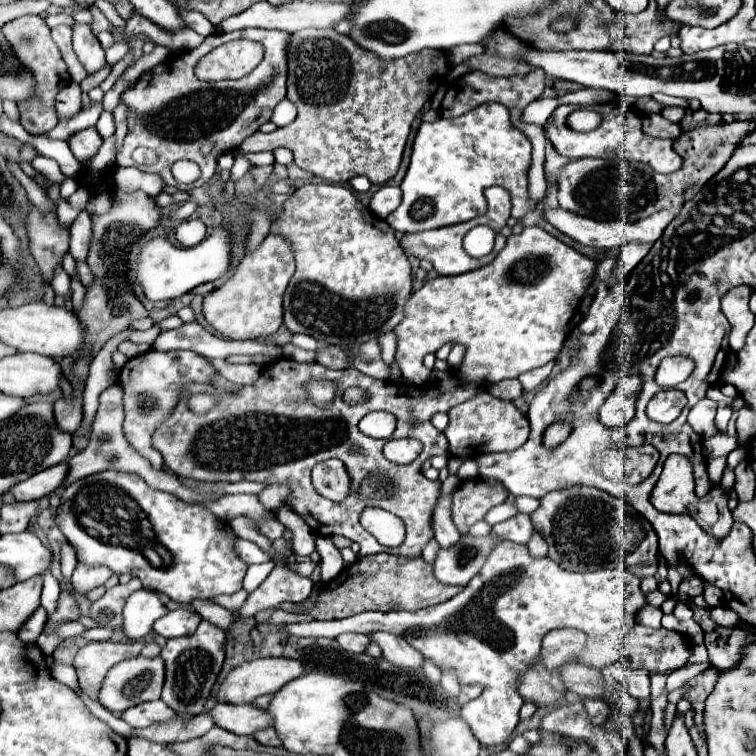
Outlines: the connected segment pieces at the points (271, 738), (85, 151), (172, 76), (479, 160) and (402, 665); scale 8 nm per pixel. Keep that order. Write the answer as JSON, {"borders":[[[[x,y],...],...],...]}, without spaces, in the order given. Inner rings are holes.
{"borders":[[[[271,727],[261,729],[261,731],[253,733],[251,737],[253,737],[257,743],[261,743],[261,745],[275,745],[275,743],[281,743],[281,741],[277,739],[277,733],[273,733],[273,731],[271,731]]],[[[95,127],[77,131],[77,133],[69,139],[71,151],[73,151],[73,155],[75,155],[81,163],[85,163],[85,161],[89,161],[91,157],[95,157],[97,151],[99,151],[99,147],[101,147],[101,143],[103,143],[103,139],[99,137],[99,133],[97,133]]],[[[265,29],[241,31],[239,39],[253,39],[263,45],[265,49],[263,61],[249,75],[237,81],[199,81],[193,75],[195,63],[211,49],[233,39],[235,39],[233,33],[209,35],[199,47],[183,51],[175,57],[169,57],[169,61],[155,65],[155,69],[151,71],[145,71],[135,83],[135,87],[123,93],[121,99],[129,107],[127,109],[129,135],[125,137],[123,149],[117,155],[117,165],[139,167],[147,173],[155,173],[165,181],[165,185],[173,187],[177,183],[171,175],[171,165],[179,159],[191,159],[201,167],[201,177],[197,181],[197,187],[201,187],[215,175],[219,153],[235,151],[249,135],[253,135],[259,129],[263,119],[265,123],[269,121],[273,107],[281,99],[285,99],[285,81],[287,81],[285,43],[289,39],[289,33],[265,31]],[[263,109],[265,109],[265,117],[263,117]],[[205,143],[215,145],[209,155],[201,153],[201,147]],[[137,147],[155,149],[159,155],[159,161],[153,163],[153,167],[135,165],[131,153]]],[[[485,103],[461,117],[441,117],[433,123],[421,123],[407,175],[401,181],[403,201],[385,221],[399,233],[417,233],[471,221],[485,213],[483,191],[491,185],[501,185],[511,193],[511,215],[523,219],[539,205],[539,201],[529,199],[527,173],[531,169],[531,151],[529,139],[513,127],[509,111],[501,103]]],[[[377,633],[371,637],[383,651],[383,657],[393,663],[399,669],[421,669],[423,667],[423,655],[409,647],[405,639],[397,639],[397,635],[385,635]]]]}

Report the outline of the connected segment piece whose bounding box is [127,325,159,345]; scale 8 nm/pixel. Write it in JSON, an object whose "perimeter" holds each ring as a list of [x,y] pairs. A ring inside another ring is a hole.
{"perimeter":[[[153,325],[153,327],[147,329],[147,331],[133,331],[127,339],[133,341],[133,343],[147,343],[147,345],[153,345],[153,341],[155,341],[157,335],[159,335],[159,327]]]}

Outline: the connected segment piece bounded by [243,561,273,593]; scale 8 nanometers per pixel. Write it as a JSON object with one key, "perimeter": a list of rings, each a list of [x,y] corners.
{"perimeter":[[[273,561],[263,563],[263,565],[249,565],[249,569],[247,569],[245,575],[245,581],[243,581],[243,589],[247,593],[255,591],[265,580],[265,577],[271,573],[271,569],[273,569]]]}

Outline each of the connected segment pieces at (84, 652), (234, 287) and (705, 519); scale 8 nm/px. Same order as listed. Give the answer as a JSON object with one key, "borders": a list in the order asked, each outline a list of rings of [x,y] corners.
{"borders":[[[[103,641],[103,643],[87,643],[85,647],[79,649],[75,657],[75,669],[77,669],[77,681],[81,691],[97,701],[97,695],[101,691],[103,679],[107,671],[117,665],[119,661],[133,659],[141,653],[143,641],[137,643],[113,643],[113,641]]],[[[269,235],[257,251],[249,253],[219,289],[203,297],[203,315],[207,323],[225,339],[265,339],[283,323],[283,293],[295,271],[291,241],[283,235]]],[[[715,485],[715,489],[709,491],[709,495],[699,497],[695,503],[689,505],[689,515],[709,533],[715,537],[725,537],[729,533],[729,527],[733,523],[731,511],[727,507],[729,493],[723,489],[723,485]]]]}

